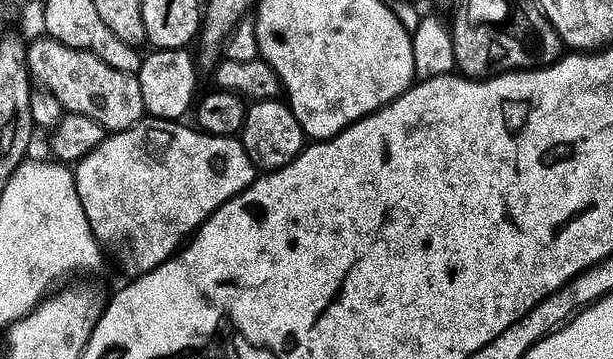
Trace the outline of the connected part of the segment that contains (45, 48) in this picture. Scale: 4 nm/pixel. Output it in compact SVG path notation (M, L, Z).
M41 37L38 43L30 42L28 50L32 82L54 94L68 114L94 119L109 133L131 130L146 118L138 76L119 73L119 69L111 69L111 65L99 57L76 51L48 37Z

